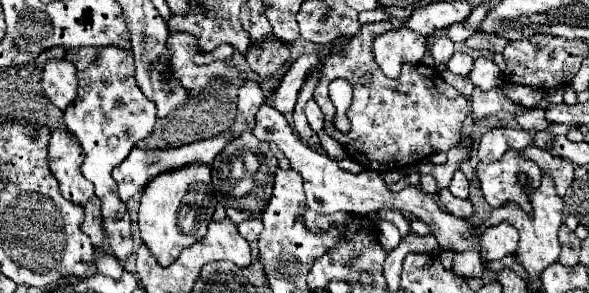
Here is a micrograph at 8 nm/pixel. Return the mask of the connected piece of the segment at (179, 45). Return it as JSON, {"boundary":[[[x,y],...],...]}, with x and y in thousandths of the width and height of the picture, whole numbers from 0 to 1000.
{"boundary":[[[290,102],[284,150],[290,171],[287,212],[290,212],[294,259],[304,266],[304,280],[317,307],[348,307],[348,294],[362,266],[402,273],[402,259],[409,259],[409,239],[396,232],[382,205],[368,205],[368,212],[358,212],[348,225],[331,218],[328,198],[345,177],[334,164],[334,130],[321,123],[317,109],[294,109]]]}

